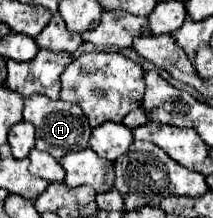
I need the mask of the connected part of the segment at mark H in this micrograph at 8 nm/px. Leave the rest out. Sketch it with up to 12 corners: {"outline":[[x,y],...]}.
{"outline":[[32,94],[24,120],[56,160],[88,146],[78,104]]}

